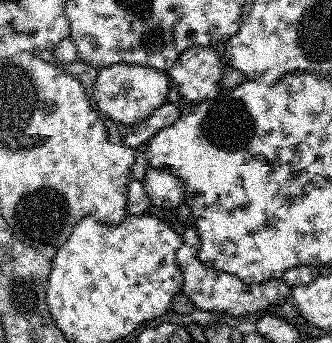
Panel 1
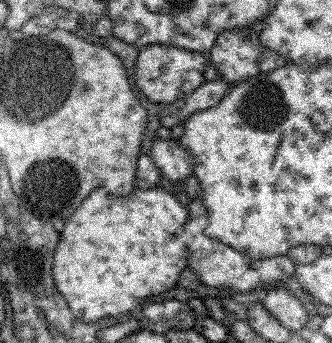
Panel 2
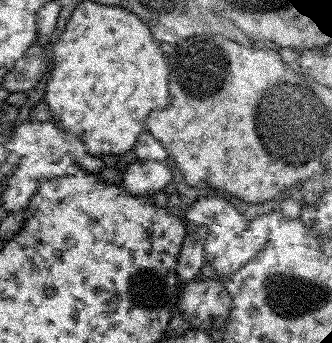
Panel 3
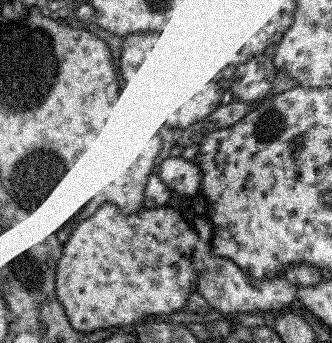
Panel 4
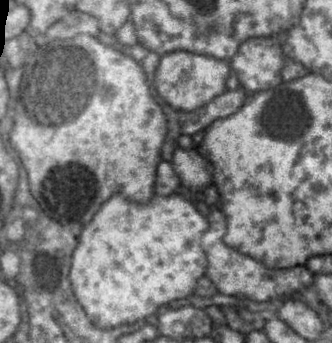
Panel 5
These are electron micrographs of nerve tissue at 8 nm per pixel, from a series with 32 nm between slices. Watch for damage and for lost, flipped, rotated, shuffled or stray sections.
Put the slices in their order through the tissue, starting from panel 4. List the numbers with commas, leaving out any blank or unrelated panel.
4, 3, 2, 5, 1

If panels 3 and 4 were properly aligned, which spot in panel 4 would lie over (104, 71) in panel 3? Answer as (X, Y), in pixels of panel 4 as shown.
(118, 272)

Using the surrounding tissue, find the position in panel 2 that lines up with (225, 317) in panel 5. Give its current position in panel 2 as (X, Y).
(210, 309)

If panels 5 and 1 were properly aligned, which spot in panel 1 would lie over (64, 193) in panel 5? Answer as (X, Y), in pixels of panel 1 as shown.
(36, 215)

